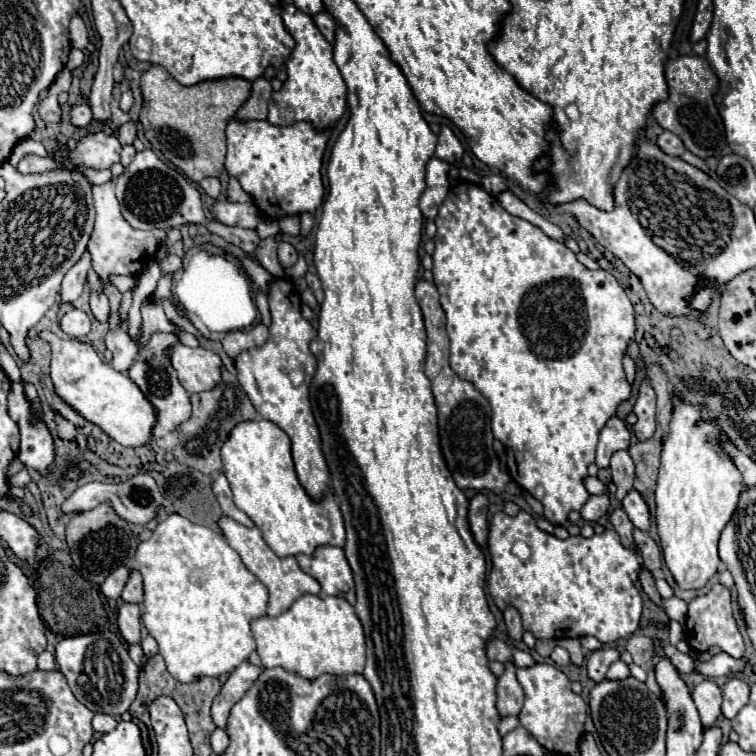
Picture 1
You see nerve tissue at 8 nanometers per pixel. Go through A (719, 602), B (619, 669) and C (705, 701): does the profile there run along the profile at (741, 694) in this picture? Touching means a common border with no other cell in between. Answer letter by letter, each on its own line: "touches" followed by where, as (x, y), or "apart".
A: apart
B: apart
C: touches (721, 697)

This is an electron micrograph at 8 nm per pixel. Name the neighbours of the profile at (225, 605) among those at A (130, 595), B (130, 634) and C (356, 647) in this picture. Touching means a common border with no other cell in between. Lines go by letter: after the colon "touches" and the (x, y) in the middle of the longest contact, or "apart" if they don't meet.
A: touches (142, 583)
B: touches (140, 613)
C: touches (252, 632)

